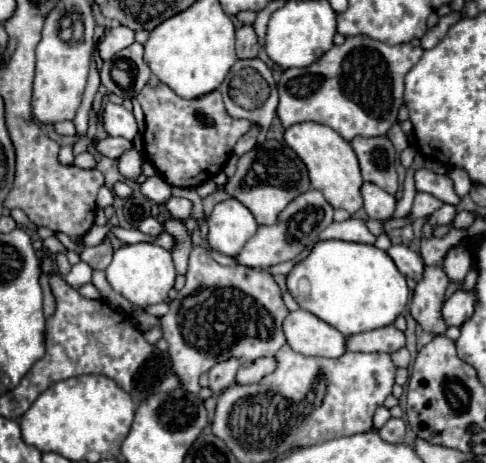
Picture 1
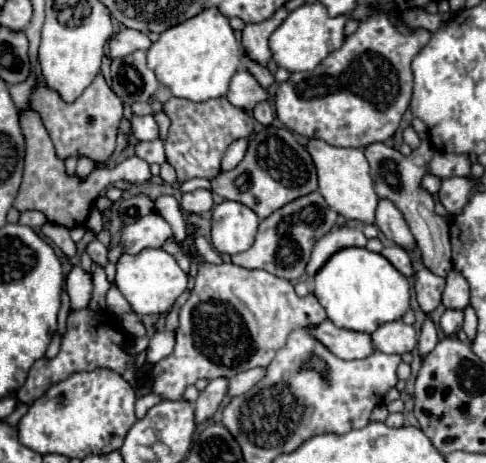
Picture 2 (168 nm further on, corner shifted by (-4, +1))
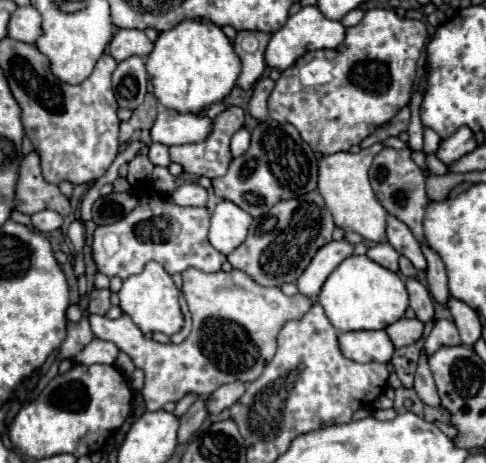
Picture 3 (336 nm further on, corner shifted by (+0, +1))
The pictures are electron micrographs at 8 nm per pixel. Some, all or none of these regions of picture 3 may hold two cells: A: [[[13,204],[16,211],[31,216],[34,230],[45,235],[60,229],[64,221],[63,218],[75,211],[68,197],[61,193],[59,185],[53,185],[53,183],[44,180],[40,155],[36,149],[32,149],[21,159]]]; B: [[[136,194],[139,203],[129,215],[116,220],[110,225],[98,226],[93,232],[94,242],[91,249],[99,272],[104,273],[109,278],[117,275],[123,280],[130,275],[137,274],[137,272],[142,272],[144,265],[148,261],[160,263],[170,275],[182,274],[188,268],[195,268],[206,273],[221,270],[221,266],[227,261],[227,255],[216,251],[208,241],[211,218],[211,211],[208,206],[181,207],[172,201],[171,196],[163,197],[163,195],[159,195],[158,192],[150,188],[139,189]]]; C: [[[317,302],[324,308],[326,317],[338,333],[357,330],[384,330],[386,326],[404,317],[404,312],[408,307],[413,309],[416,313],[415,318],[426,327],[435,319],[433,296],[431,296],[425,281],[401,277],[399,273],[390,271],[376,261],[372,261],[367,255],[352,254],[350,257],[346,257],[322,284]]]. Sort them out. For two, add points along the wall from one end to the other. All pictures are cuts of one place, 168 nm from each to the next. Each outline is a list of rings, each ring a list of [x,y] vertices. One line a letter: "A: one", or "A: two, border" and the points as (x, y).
A: two, border (30, 215), (43, 209), (50, 209), (54, 210), (62, 218)
B: one
C: two, border (404, 278), (407, 292), (409, 306)

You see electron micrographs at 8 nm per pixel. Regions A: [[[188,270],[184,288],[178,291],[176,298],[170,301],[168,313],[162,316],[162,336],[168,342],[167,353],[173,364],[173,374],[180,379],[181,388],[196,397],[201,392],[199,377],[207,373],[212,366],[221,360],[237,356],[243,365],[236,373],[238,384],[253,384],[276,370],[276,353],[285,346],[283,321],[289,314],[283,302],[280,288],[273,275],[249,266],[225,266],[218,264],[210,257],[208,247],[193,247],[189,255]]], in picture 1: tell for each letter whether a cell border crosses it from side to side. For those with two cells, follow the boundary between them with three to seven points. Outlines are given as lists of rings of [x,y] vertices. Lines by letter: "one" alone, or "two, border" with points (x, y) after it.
A: two, border (274, 357), (267, 355), (243, 363)

